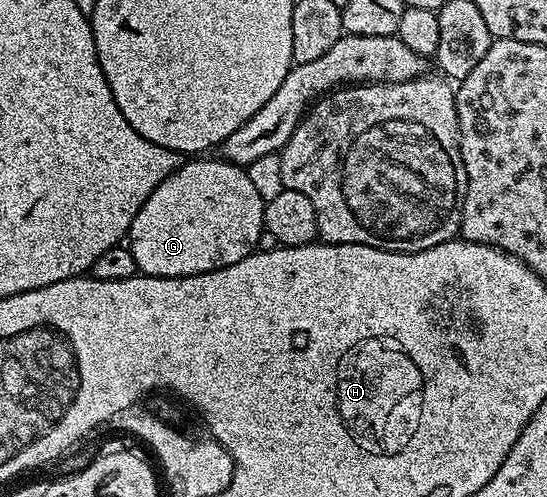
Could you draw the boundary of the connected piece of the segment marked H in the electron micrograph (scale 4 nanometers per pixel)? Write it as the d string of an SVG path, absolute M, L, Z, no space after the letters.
M362 335L334 359L334 415L362 455L398 459L422 435L426 383L430 375L422 371L422 359L414 359L398 335Z

